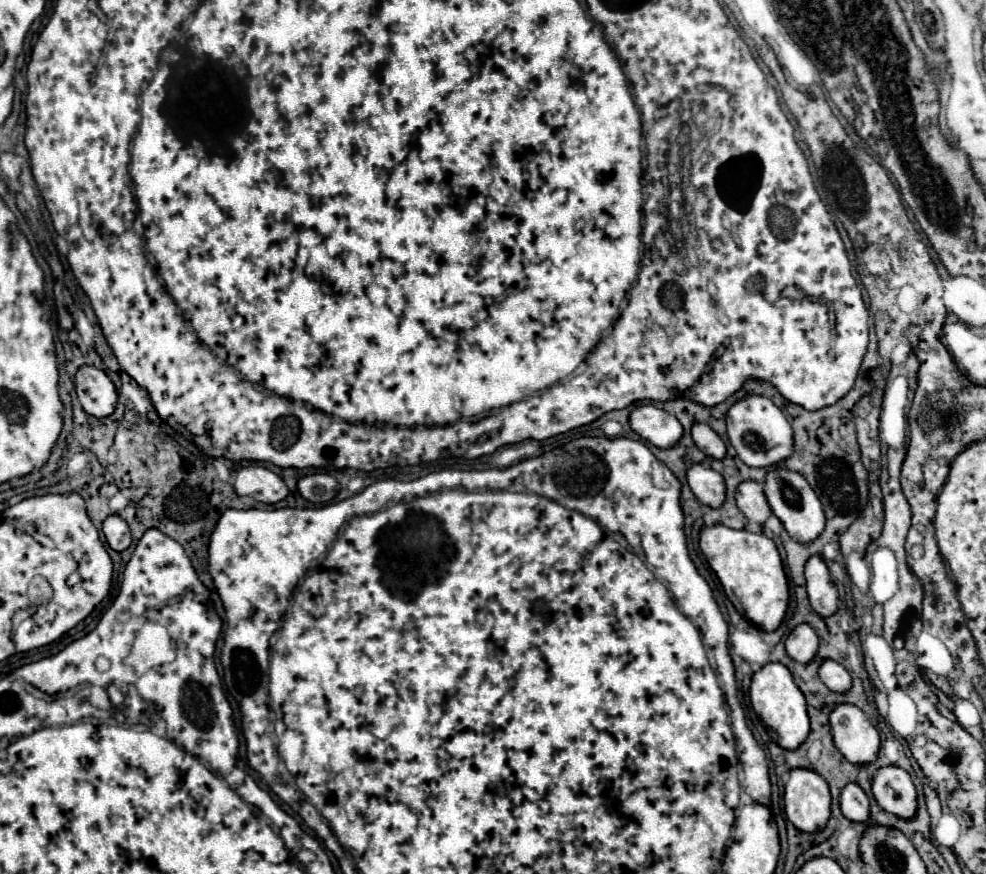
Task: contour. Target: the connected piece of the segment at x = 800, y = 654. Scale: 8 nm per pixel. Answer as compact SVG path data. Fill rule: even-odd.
M799 623L785 641L785 649L789 653L791 659L795 659L797 663L809 663L819 647L819 637L813 631L811 625L807 623Z

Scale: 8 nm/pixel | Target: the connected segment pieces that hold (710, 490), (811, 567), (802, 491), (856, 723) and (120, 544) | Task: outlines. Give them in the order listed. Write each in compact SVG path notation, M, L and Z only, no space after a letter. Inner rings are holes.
M701 463L689 465L689 469L687 469L687 483L689 483L693 495L703 505L719 507L723 503L723 499L725 499L725 481L711 467L705 467Z
M811 555L805 563L805 579L811 607L821 617L829 617L837 611L837 587L829 577L827 565L821 555Z
M775 465L765 475L763 491L765 491L765 497L769 501L771 511L777 515L777 519L783 523L783 527L787 529L787 533L791 537L797 537L799 541L809 543L809 541L813 541L823 531L823 527L825 527L825 515L823 515L821 501L813 493L813 489L805 481L805 477L801 477L801 473L785 469L781 465Z
M841 703L829 715L835 747L851 763L871 763L877 759L879 733L865 713L851 703Z
M109 515L105 519L103 533L105 533L109 547L115 551L123 551L131 545L131 531L129 531L125 519L121 519L119 515Z

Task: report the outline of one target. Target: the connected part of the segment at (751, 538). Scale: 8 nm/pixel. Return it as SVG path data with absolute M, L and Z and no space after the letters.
M705 525L699 533L699 549L705 555L709 567L719 577L725 595L731 599L737 611L763 631L773 631L783 621L789 603L789 587L783 571L783 563L775 543L763 533L751 533L747 529L731 529L727 525Z

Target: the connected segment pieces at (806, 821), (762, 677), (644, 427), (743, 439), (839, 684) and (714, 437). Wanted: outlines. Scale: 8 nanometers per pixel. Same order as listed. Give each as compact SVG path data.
M791 769L783 801L787 819L799 831L815 833L825 827L831 809L831 793L827 781L813 769Z
M767 663L759 671L753 673L749 699L753 711L761 717L767 727L769 737L781 745L783 749L797 749L809 735L809 717L805 707L805 697L801 689L797 689L791 671L783 663Z
M655 405L635 407L629 415L629 425L641 439L663 449L675 445L683 435L681 423L671 413Z
M749 393L727 411L727 435L741 461L749 467L769 467L791 455L793 431L783 411L767 397Z
M823 659L823 663L819 665L819 677L831 691L837 693L843 693L851 687L851 675L841 663L833 659Z
M693 423L691 425L691 437L695 445L709 457L721 459L725 455L725 443L721 437L707 425L707 423Z

